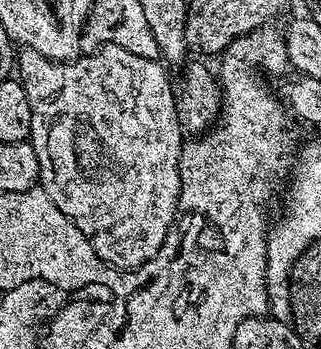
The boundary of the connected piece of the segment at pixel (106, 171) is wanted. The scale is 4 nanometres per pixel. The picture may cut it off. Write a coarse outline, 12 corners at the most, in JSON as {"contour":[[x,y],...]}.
{"contour":[[18,53],[33,113],[68,111],[100,209],[66,218],[116,269],[176,220],[182,116],[143,54]]}

